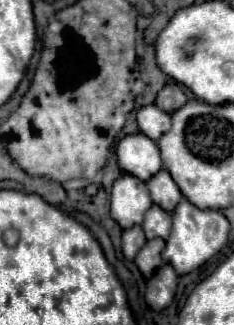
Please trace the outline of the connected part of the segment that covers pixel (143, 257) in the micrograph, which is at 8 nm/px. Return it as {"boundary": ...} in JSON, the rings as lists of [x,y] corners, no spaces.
{"boundary":[[[155,238],[155,240],[149,240],[149,242],[141,248],[141,252],[137,254],[135,264],[137,264],[137,268],[141,270],[141,274],[143,274],[145,278],[151,278],[153,272],[163,266],[163,258],[161,258],[163,246],[165,246],[165,240],[163,240],[163,238]]]}

